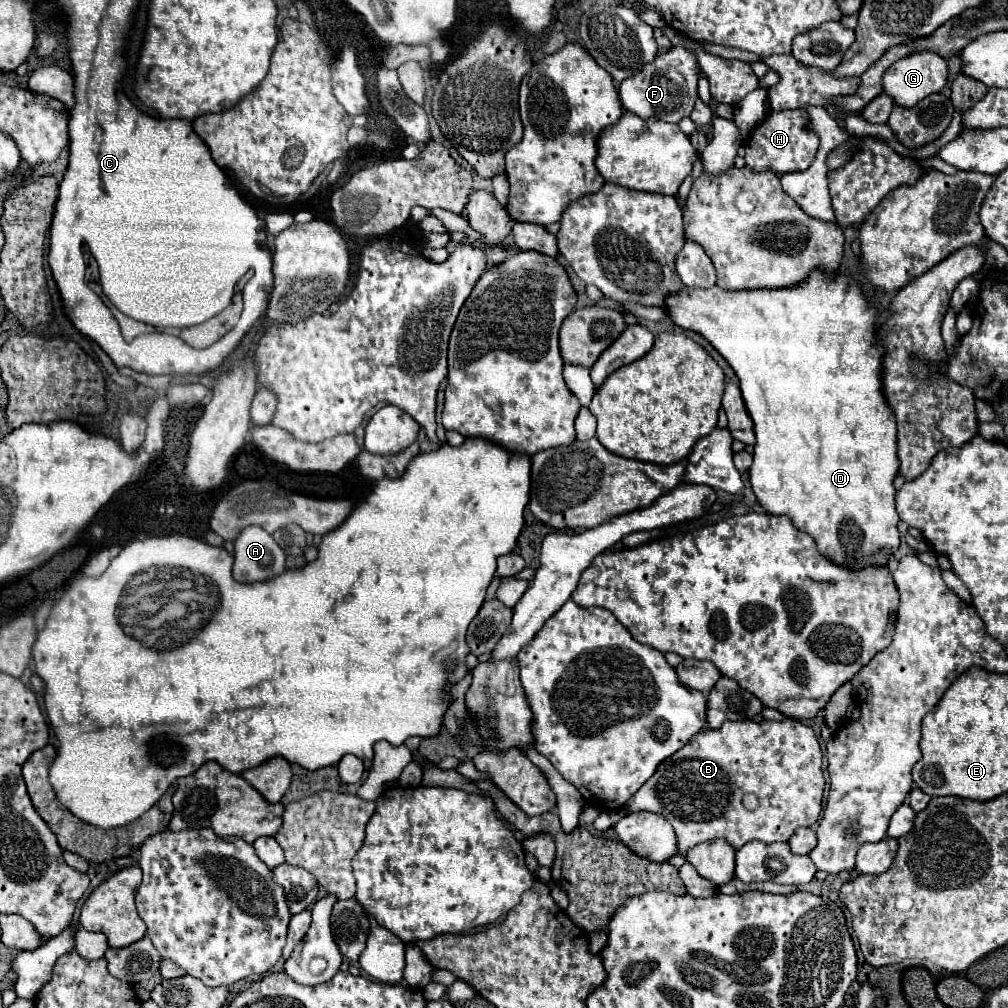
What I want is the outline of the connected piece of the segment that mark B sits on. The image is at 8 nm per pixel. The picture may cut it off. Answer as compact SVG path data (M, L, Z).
M783 719L783 721L729 721L725 723L721 729L703 729L699 731L681 751L673 753L669 759L665 759L665 763L661 763L655 771L655 775L649 779L649 783L645 783L645 787L641 787L641 791L637 791L637 795L633 795L633 799L629 799L627 803L627 811L635 813L635 811L653 811L663 815L675 829L677 833L677 849L679 853L685 853L687 849L691 849L693 845L701 843L701 841L713 841L713 839L727 839L735 849L739 849L741 845L749 843L749 841L763 841L763 843L775 843L775 841L789 841L789 837L793 835L795 829L799 827L811 827L813 823L817 823L819 813L821 813L821 803L823 803L823 791L825 791L825 779L823 779L823 769L821 769L821 747L819 741L813 733L811 727L805 727L803 723L795 721L795 719Z

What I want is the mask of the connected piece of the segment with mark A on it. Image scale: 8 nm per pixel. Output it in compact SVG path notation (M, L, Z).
M245 527L235 543L233 577L241 583L263 581L285 571L285 551L263 527Z

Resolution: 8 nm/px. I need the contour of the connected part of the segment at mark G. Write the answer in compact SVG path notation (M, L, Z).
M921 51L895 61L883 77L883 91L899 107L915 107L947 83L947 61L935 53Z

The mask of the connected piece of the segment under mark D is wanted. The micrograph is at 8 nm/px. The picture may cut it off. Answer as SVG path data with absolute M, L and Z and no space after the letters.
M813 271L801 287L791 287L789 291L725 291L717 285L711 289L691 289L683 287L683 291L677 291L673 299L665 299L663 303L667 315L675 325L681 329L695 331L703 335L717 351L719 355L733 367L735 375L739 377L739 387L747 405L747 411L753 419L755 429L755 453L753 453L753 465L749 469L749 481L757 495L759 505L771 513L771 515L787 515L793 525L805 533L809 533L819 551L835 561L837 565L843 565L853 571L861 571L869 565L885 565L895 549L899 547L899 515L895 511L895 487L893 479L897 477L897 423L893 419L893 409L889 403L885 403L885 395L881 395L881 343L877 335L877 307L871 305L863 291L861 283L839 273L837 275L825 275L825 271Z

